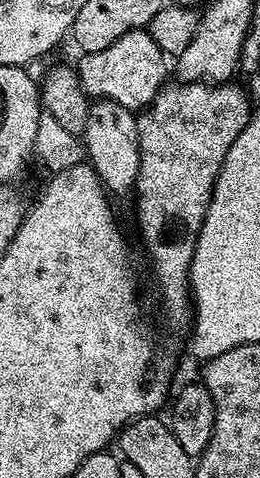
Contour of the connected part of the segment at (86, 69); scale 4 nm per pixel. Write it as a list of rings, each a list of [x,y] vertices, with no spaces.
[[[147,29],[129,31],[121,35],[117,43],[109,43],[105,51],[85,53],[78,59],[80,61],[77,72],[88,98],[119,103],[121,107],[132,111],[146,109],[168,80],[168,58],[161,51],[161,47],[153,43]]]

